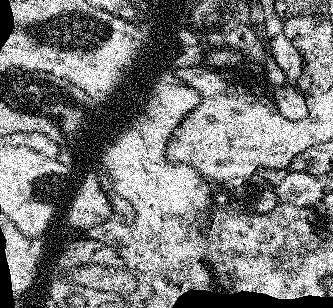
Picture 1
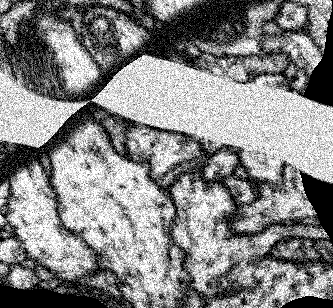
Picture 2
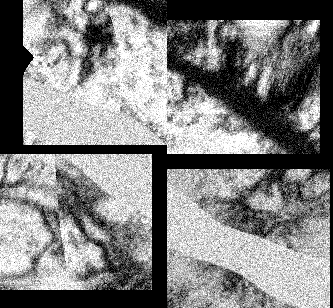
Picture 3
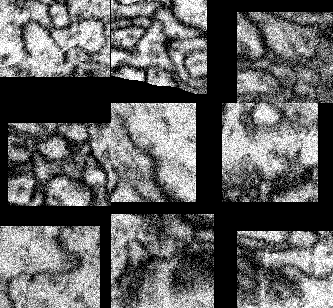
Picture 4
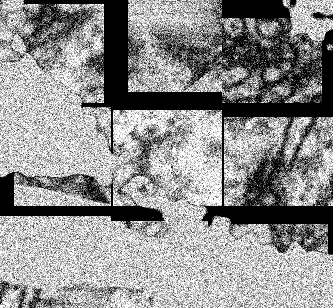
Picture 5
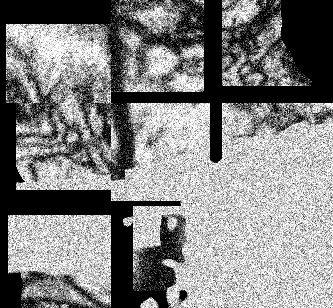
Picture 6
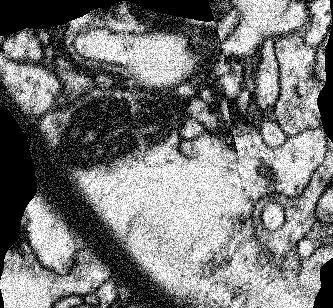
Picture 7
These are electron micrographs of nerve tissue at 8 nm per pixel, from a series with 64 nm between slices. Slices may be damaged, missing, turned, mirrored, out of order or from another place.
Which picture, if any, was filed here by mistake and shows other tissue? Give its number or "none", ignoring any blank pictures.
2

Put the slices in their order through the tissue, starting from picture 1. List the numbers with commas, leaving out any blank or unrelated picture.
1, 7, 4, 3, 6, 5

